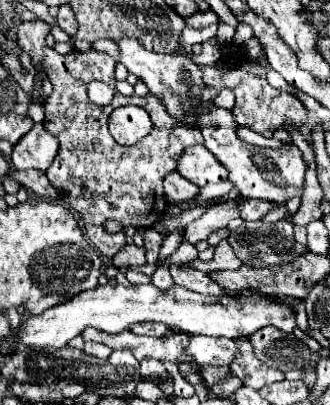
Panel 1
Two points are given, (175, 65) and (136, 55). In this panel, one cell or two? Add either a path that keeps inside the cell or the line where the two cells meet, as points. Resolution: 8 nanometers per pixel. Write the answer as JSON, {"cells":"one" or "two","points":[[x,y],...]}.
{"cells":"one","points":[[156,66]]}

